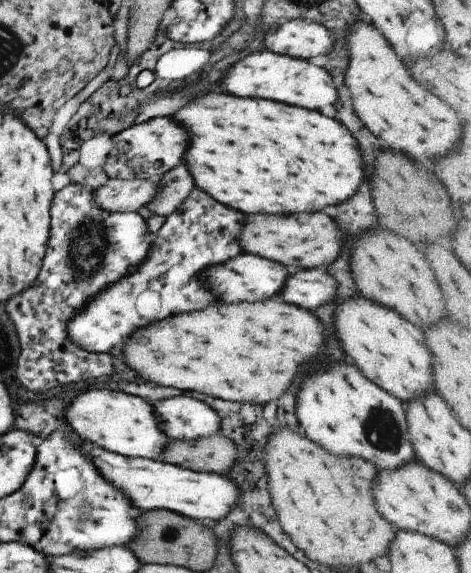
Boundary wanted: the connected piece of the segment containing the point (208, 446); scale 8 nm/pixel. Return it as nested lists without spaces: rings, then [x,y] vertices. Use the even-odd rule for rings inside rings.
[[[215,433],[190,441],[170,439],[161,461],[196,472],[226,476],[234,466],[236,456],[236,444],[230,438]]]

